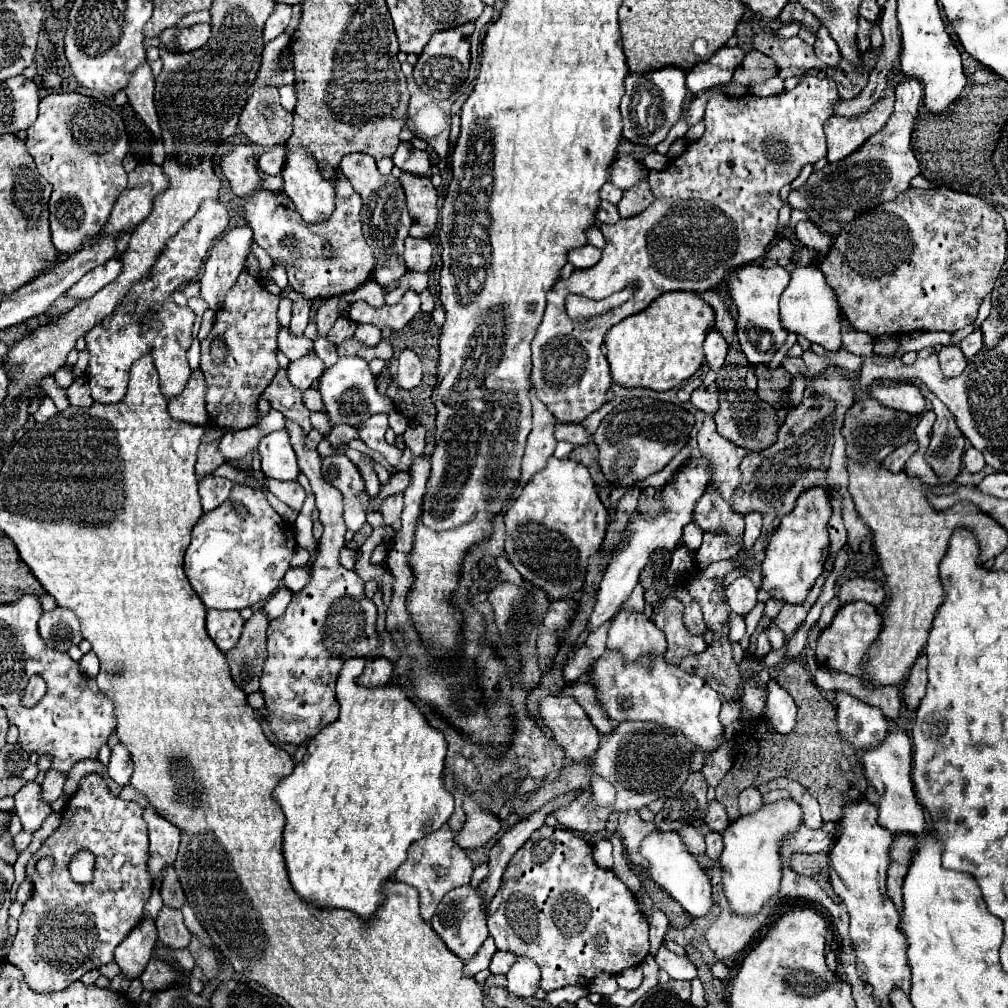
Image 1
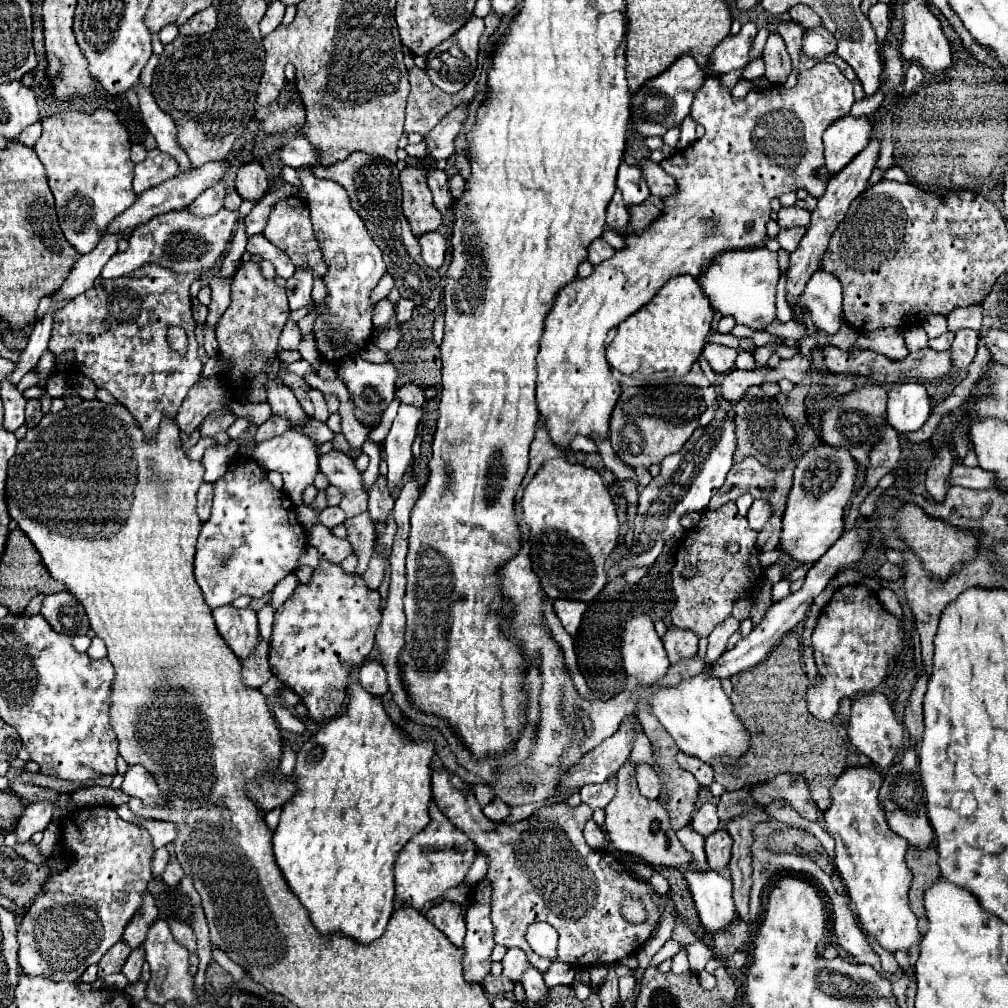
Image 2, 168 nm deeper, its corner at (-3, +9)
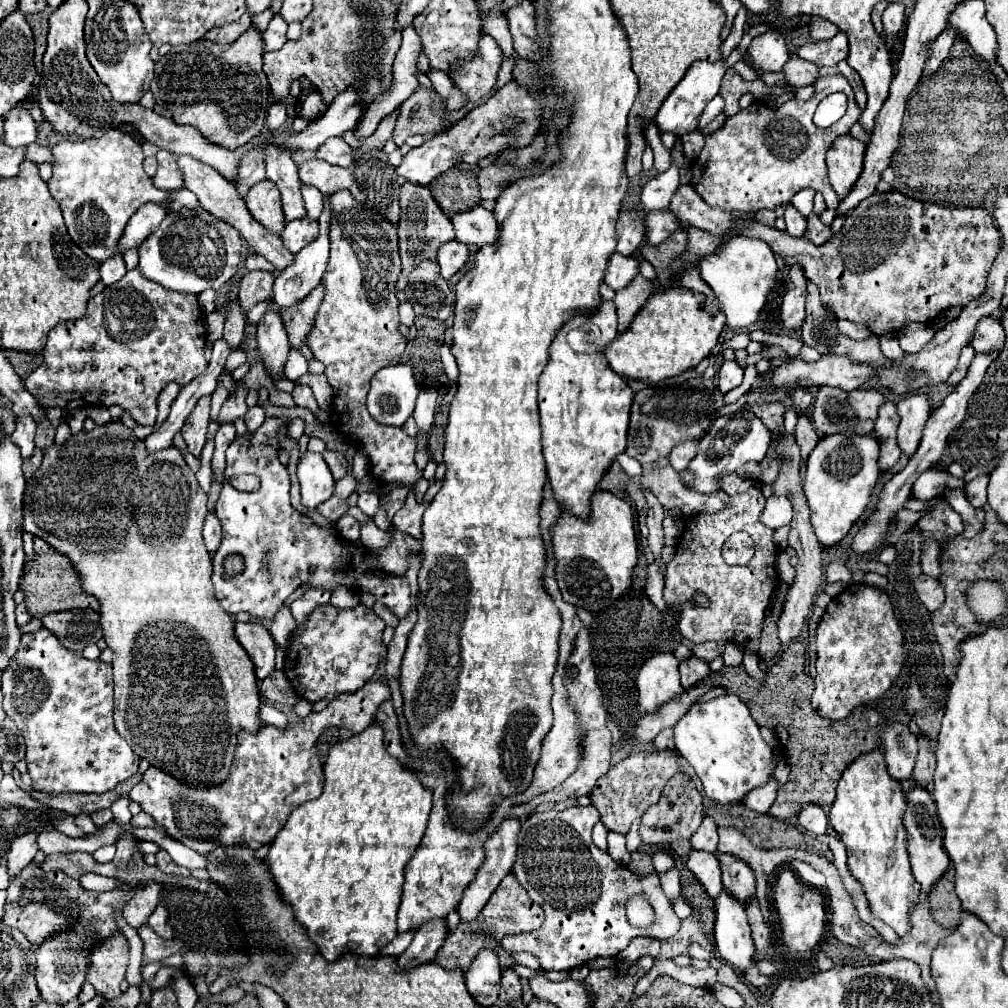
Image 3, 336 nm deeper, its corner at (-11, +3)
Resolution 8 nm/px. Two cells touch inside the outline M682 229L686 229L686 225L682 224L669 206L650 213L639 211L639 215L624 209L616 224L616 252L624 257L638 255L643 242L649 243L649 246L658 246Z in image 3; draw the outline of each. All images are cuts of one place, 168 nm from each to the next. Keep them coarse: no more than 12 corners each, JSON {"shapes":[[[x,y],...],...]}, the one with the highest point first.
{"shapes":[[[665,209],[643,213],[644,237],[658,246],[686,229]],[[624,209],[616,224],[616,252],[638,255],[645,242],[643,213]]]}

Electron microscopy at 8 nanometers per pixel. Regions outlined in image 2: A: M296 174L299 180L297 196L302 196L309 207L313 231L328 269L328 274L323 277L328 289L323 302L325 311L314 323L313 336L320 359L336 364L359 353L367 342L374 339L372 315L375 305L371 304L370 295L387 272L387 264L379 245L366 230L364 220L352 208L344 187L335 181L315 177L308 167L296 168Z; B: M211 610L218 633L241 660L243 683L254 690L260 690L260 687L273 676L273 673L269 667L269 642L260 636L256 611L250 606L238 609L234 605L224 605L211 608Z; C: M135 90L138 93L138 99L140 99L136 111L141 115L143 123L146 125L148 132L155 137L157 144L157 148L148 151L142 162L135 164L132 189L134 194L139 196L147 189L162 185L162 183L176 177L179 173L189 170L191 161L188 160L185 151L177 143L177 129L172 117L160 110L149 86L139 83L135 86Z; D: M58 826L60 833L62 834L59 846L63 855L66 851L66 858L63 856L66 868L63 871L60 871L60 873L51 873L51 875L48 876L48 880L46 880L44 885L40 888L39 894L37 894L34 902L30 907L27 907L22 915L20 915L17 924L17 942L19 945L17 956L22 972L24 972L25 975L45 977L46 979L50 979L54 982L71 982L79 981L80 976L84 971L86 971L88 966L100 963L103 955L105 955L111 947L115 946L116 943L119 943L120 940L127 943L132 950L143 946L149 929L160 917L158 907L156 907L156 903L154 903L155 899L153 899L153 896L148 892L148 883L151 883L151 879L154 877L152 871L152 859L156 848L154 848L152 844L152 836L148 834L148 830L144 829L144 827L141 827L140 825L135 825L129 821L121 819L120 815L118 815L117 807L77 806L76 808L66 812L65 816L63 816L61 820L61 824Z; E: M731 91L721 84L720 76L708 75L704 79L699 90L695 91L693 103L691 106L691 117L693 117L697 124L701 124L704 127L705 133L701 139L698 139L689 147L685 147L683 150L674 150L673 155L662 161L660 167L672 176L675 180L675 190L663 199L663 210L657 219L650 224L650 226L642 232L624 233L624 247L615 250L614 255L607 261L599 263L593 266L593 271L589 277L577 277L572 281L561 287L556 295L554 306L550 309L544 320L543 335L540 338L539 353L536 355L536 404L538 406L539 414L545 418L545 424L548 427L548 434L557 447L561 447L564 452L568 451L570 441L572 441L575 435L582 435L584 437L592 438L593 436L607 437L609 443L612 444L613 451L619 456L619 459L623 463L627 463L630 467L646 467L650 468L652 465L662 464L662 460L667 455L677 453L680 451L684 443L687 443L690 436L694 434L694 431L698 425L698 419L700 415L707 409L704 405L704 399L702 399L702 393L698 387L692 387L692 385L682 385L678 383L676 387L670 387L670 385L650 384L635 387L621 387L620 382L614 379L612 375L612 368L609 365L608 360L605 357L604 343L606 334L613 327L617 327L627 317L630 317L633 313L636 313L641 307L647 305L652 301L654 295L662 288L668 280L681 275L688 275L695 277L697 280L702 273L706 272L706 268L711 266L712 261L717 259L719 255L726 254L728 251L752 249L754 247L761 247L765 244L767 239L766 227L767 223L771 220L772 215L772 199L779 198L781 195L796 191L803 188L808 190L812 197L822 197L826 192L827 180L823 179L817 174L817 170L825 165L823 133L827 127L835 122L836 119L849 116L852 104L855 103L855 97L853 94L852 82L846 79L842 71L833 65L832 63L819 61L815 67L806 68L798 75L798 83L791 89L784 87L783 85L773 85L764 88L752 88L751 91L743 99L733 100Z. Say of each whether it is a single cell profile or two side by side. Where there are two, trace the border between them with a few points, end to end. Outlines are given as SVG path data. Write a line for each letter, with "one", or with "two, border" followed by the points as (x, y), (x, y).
A: one
B: two, border (260, 637), (253, 651), (241, 660)
C: two, border (156, 148), (169, 154), (177, 163), (180, 172)
D: two, border (147, 891), (143, 895), (138, 910), (123, 929), (121, 939)
E: two, border (623, 389), (610, 413), (608, 422), (609, 437)

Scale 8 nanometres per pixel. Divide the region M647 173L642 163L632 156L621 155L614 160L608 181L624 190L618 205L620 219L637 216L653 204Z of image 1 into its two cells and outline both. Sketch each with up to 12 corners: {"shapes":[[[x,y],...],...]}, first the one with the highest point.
{"shapes":[[[629,155],[614,160],[608,181],[623,190],[644,179],[639,160]],[[648,170],[637,187],[624,190],[620,219],[644,212],[654,202]]]}

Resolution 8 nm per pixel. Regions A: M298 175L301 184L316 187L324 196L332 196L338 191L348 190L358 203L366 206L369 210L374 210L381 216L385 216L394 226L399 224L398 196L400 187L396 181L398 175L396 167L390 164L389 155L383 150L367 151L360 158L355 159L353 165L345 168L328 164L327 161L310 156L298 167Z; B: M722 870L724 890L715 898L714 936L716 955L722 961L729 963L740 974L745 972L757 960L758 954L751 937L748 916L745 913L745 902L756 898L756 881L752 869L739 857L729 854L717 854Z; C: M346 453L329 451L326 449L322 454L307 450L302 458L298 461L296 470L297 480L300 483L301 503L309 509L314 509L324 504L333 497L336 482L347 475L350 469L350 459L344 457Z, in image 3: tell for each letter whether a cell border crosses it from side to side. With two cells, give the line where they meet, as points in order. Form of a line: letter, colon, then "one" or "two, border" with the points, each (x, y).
A: one
B: two, border (724, 890), (727, 890), (744, 906)
C: two, border (321, 454), (327, 467), (336, 480)

